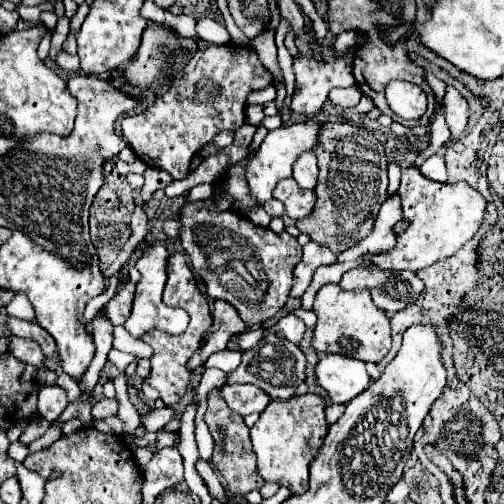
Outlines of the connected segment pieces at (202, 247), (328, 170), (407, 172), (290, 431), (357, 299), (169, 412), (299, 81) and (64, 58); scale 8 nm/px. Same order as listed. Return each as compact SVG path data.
M212 199L206 201L186 201L180 207L180 221L182 221L182 231L180 231L180 241L182 247L186 249L190 263L194 271L202 277L206 283L208 295L214 299L228 301L234 305L244 321L250 321L250 325L262 325L266 319L274 317L286 303L290 289L294 285L294 267L302 259L302 247L298 245L298 239L292 237L290 233L282 231L274 233L268 227L254 225L250 219L236 215L232 211L218 211Z
M326 123L320 131L320 145L314 149L320 175L316 185L316 209L306 219L296 221L312 241L326 245L332 253L342 253L374 231L376 215L388 195L388 163L382 143L374 131L350 123Z
M410 165L402 169L398 195L402 199L402 213L410 221L410 227L398 235L398 245L390 253L372 259L372 263L382 269L418 271L436 261L444 261L452 257L464 243L468 243L484 223L486 199L466 181L438 183L424 177L418 167Z
M312 393L296 395L288 401L270 401L256 425L250 429L252 447L258 457L258 473L264 481L278 481L280 485L290 487L296 495L308 489L308 467L312 459L316 459L324 443L324 435L328 433L324 409L324 397Z
M330 283L324 285L314 299L314 313L318 315L318 323L314 327L314 339L312 345L318 353L338 353L338 355L348 355L360 361L370 361L370 363L380 363L382 357L388 355L392 347L392 329L390 329L390 319L386 311L380 311L372 303L372 293L368 289L358 289L358 291L344 291L340 285Z
M162 407L162 409L154 409L148 417L142 417L142 425L146 427L146 431L158 431L174 417L176 417L176 411L172 407Z
M296 55L292 67L296 75L296 93L290 109L306 117L314 117L316 113L320 113L330 89L350 87L354 83L352 69L346 67L344 59L326 63Z
M60 51L56 63L60 65L60 69L70 71L70 73L76 73L76 71L80 69L80 65L78 65L78 55L68 55L68 53L64 53L64 51Z

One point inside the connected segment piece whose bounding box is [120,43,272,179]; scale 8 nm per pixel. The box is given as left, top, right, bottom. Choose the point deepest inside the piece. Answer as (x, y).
(208, 95)

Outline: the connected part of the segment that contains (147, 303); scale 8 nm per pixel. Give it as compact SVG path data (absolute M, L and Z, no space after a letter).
M162 243L152 245L152 249L136 263L138 271L142 273L140 283L136 285L136 297L134 297L134 307L132 307L132 315L128 317L128 321L124 323L126 331L140 339L142 335L146 335L148 331L154 329L164 329L168 333L180 333L188 327L188 313L182 309L172 309L168 305L162 303L162 291L164 291L164 283L166 283L166 261L168 261L168 251Z

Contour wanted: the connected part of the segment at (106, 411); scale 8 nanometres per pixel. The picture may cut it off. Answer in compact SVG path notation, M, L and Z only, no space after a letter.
M102 399L100 403L94 403L92 415L94 415L96 419L104 419L104 417L114 417L114 415L118 415L118 401L116 401L116 399Z

